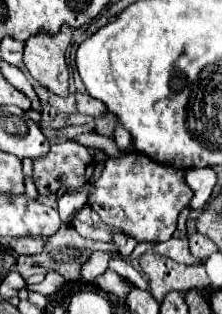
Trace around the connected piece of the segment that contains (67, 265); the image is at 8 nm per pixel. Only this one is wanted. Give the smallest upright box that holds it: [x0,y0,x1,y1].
[16,223,116,281]

